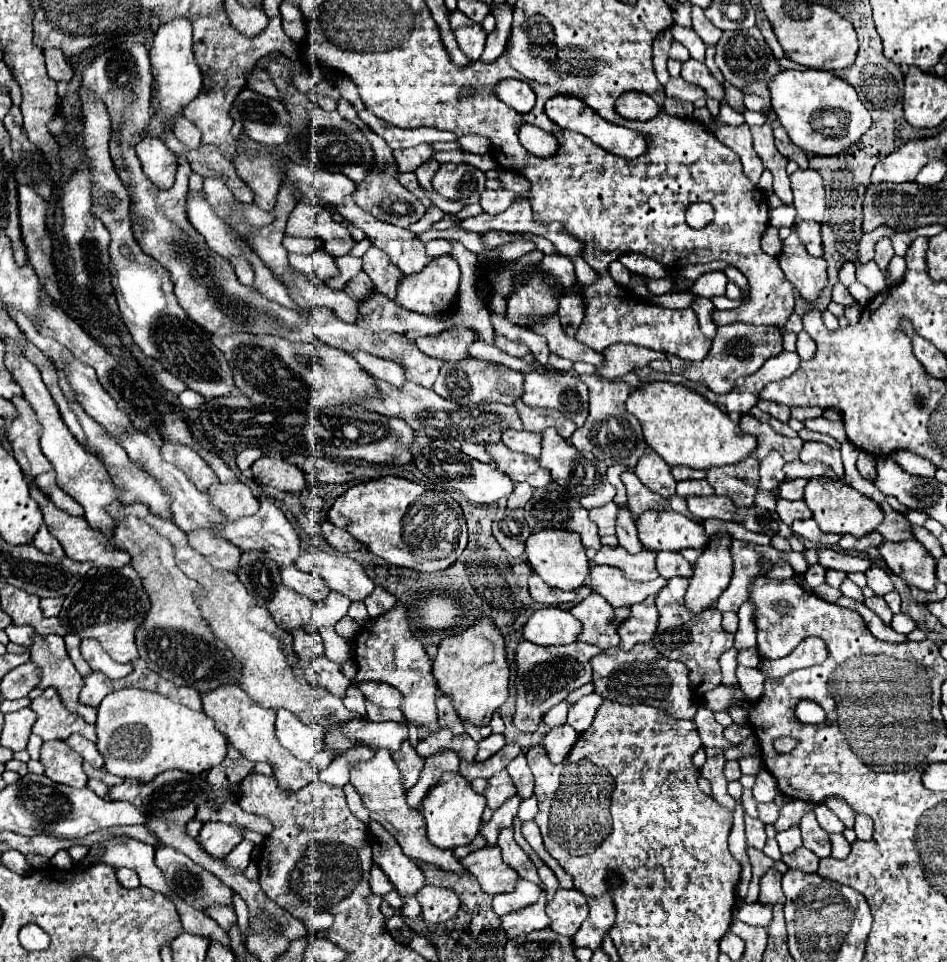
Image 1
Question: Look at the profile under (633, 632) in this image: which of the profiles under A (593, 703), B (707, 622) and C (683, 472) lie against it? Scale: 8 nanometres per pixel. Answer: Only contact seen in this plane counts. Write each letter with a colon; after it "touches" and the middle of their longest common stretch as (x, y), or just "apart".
A: apart
B: touches (657, 619)
C: apart

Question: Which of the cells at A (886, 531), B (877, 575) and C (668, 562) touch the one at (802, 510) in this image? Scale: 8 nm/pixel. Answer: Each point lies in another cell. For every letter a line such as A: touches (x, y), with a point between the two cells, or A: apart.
A: apart
B: apart
C: apart

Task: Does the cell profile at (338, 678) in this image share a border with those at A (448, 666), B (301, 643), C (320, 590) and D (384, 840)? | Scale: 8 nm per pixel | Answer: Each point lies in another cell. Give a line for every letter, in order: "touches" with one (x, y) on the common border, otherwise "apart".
A: apart
B: touches (311, 659)
C: apart
D: apart

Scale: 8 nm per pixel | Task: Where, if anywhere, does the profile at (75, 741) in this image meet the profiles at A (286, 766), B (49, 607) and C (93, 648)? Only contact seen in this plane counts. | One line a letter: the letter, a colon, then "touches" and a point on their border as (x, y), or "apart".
A: apart
B: apart
C: apart

